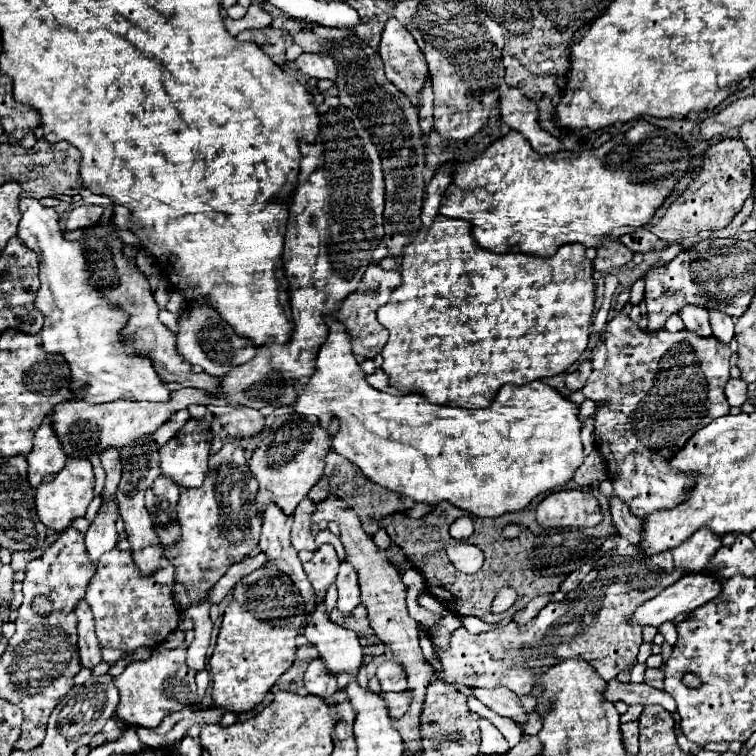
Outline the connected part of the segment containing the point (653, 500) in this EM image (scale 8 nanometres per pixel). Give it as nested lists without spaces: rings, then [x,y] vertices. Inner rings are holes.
[[[618,311],[606,323],[604,333],[590,353],[594,371],[582,393],[602,405],[600,411],[594,413],[596,447],[606,461],[614,495],[630,507],[632,515],[644,517],[656,509],[676,507],[684,497],[688,497],[686,493],[692,489],[692,475],[668,469],[666,459],[672,457],[676,449],[684,447],[692,433],[700,431],[714,419],[728,415],[730,405],[724,397],[724,385],[730,379],[730,355],[730,347],[714,335],[702,337],[694,331],[670,333],[666,329],[642,331],[624,311]]]

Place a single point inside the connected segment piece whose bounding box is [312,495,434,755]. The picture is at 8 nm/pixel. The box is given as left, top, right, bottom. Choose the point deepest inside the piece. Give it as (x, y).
(383, 594)

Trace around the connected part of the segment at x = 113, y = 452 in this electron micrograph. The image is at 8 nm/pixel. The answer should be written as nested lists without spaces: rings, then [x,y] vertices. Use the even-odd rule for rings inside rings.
[[[104,449],[100,455],[100,463],[106,471],[106,487],[102,491],[102,501],[114,501],[118,483],[120,483],[120,473],[122,473],[122,465],[120,465],[120,455],[118,449]]]

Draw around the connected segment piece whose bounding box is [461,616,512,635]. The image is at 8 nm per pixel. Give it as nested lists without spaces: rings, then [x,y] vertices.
[[[474,616],[461,617],[464,627],[472,633],[473,635],[478,635],[480,633],[485,633],[496,627],[502,627],[502,625],[507,625],[512,621],[512,617],[506,617],[504,620],[497,624],[488,624]]]

